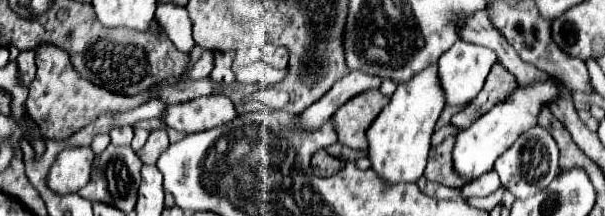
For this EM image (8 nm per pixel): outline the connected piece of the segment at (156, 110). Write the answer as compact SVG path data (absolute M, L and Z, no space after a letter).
M150 100L150 102L142 104L142 106L138 106L138 108L130 110L130 112L120 114L120 116L118 116L118 124L120 124L120 126L122 126L122 124L134 126L134 122L138 122L138 120L142 120L142 118L156 118L156 116L160 116L166 108L168 108L168 106L162 104L162 100Z

